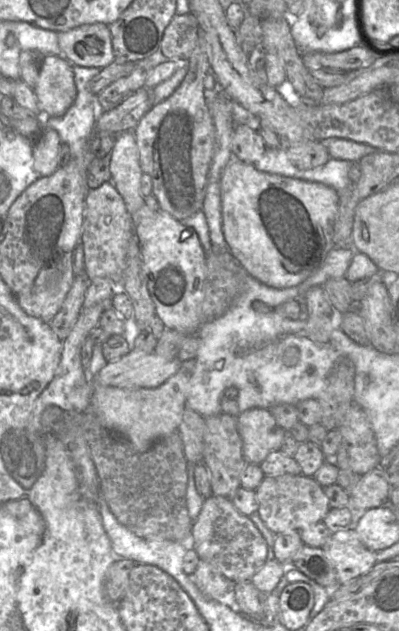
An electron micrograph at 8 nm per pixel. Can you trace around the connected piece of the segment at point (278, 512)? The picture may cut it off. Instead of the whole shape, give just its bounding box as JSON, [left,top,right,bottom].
[256,474,330,534]

